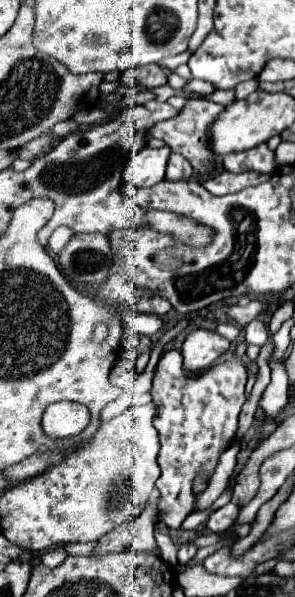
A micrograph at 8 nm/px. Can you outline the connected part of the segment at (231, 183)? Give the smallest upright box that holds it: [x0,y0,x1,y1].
[203,171,269,195]

